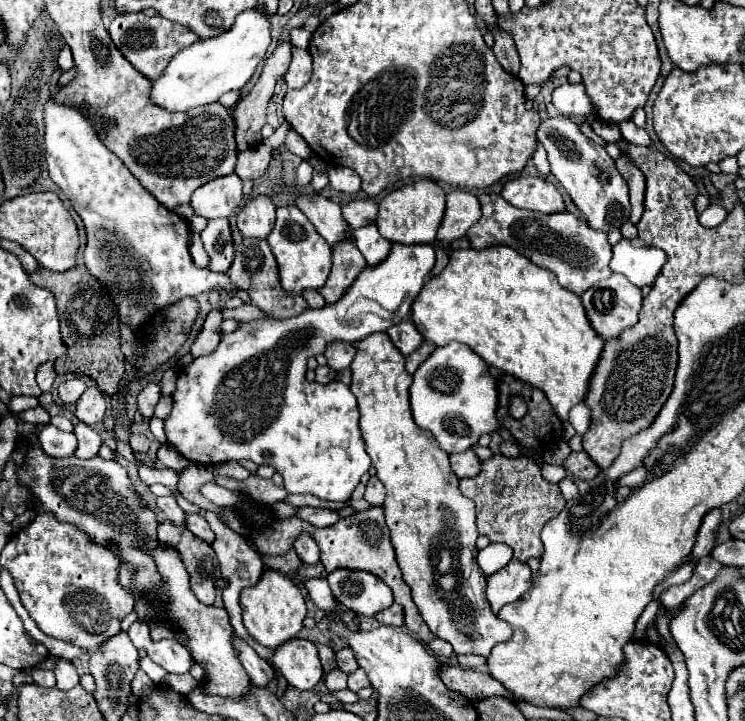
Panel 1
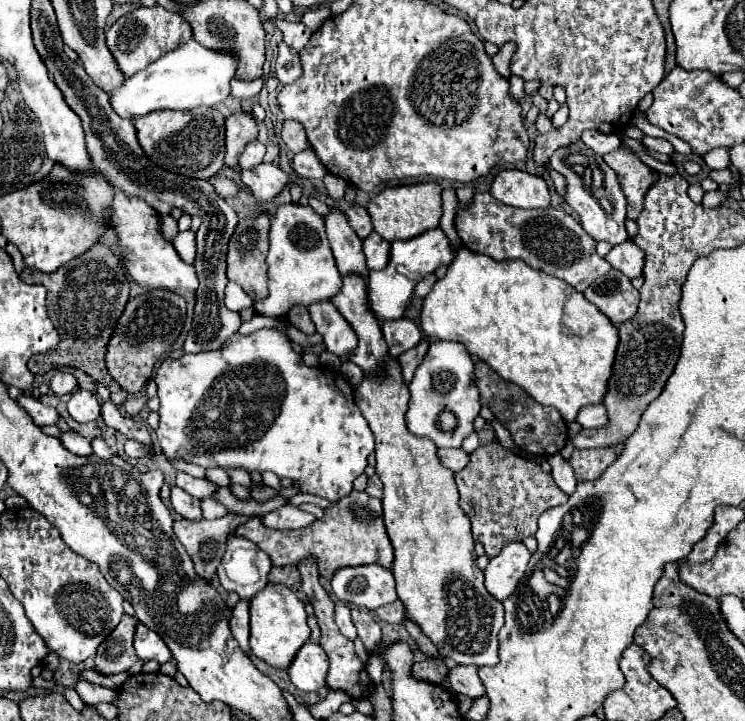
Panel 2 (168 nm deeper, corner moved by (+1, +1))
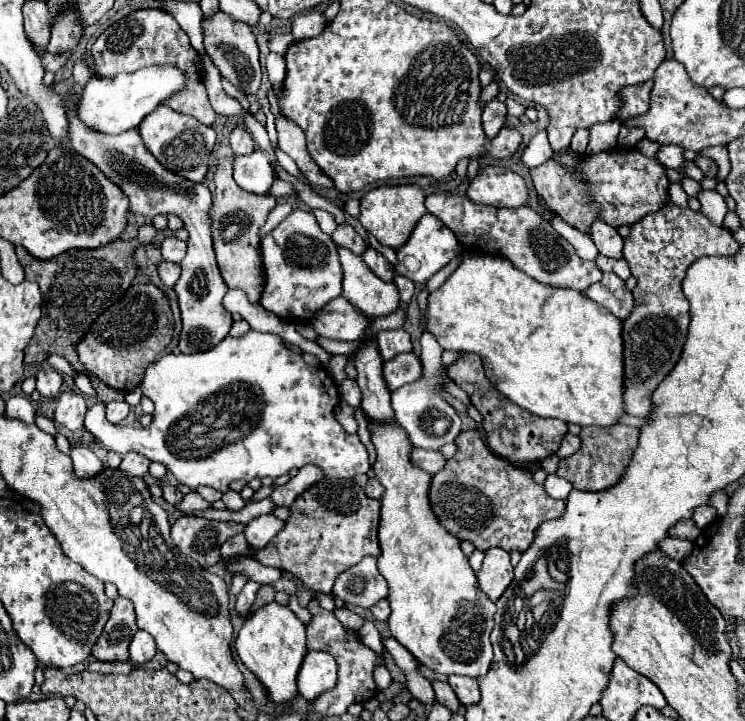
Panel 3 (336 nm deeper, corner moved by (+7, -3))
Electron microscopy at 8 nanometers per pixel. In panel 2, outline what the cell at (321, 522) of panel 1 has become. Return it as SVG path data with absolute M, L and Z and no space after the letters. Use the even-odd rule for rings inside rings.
M282 506L270 514L262 516L262 524L270 530L296 530L312 524L316 518L308 512L302 512L300 508L294 506Z

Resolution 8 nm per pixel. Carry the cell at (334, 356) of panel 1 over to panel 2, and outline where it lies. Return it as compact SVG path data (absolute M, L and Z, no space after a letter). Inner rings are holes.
M330 300L316 302L308 306L308 310L316 326L316 332L322 334L324 338L326 350L340 358L346 358L348 352L352 352L358 342L358 336L346 322L346 318L338 312L338 308Z

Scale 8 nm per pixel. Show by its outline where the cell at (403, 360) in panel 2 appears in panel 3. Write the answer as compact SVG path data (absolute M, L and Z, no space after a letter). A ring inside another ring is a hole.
M414 352L398 354L396 358L392 358L384 364L384 380L386 380L388 390L396 390L404 384L418 380L420 372L422 372L422 366Z

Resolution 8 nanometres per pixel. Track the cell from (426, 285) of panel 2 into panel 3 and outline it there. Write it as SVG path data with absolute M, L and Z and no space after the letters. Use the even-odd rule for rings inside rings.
M338 246L338 258L344 274L342 296L350 300L368 318L388 316L400 306L400 292L394 282L378 280L354 252Z

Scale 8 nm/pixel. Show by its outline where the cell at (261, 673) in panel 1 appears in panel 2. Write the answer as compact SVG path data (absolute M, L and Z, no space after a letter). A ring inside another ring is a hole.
M240 600L236 606L234 606L234 612L232 612L232 620L230 620L230 628L232 628L232 636L236 636L240 648L244 652L248 652L248 622L250 622L250 602L248 600Z

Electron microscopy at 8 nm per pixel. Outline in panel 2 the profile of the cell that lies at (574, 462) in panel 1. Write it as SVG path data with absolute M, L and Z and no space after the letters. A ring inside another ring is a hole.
M624 442L608 448L594 448L594 450L574 450L570 456L570 466L574 468L574 474L578 482L596 480L604 474L604 470L622 454Z

